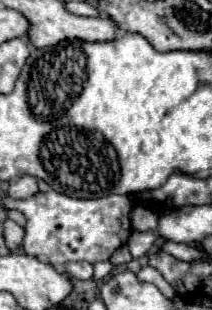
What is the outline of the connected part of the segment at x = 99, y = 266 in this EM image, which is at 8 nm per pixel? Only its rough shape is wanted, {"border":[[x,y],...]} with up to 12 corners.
{"border":[[109,260],[95,264],[95,278],[101,282],[113,272],[115,264]]}

